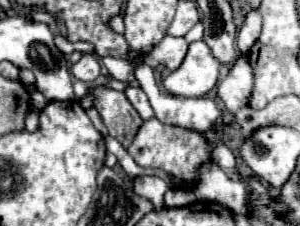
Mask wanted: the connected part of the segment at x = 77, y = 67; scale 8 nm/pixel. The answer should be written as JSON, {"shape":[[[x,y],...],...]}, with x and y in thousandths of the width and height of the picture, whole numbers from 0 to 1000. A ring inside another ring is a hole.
{"shape":[[[277,239],[263,274],[250,274],[237,292],[237,327],[257,354],[277,363],[310,363],[330,327],[337,327],[337,292],[330,292],[330,257],[317,239]]]}

